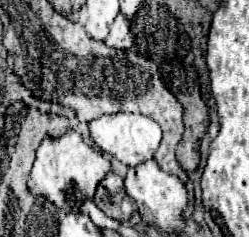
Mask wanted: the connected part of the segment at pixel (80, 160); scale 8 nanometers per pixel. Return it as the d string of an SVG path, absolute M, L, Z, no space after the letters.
M68 131L60 139L44 139L44 143L38 147L36 161L28 179L28 189L32 195L48 199L54 207L64 209L66 213L78 213L82 201L94 197L98 183L106 177L108 171L110 159L86 145L78 133Z

